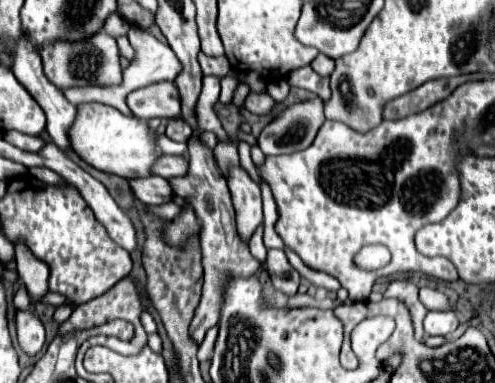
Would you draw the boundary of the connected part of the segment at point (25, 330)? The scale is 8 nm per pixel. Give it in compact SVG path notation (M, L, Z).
M17 310L17 338L21 348L33 356L45 344L43 322L31 310Z

